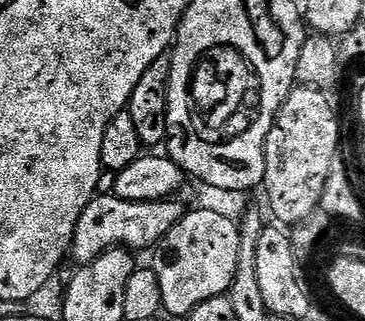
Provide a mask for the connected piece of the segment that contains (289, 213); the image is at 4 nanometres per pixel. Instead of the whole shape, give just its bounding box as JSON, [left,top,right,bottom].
[262,85,339,225]

